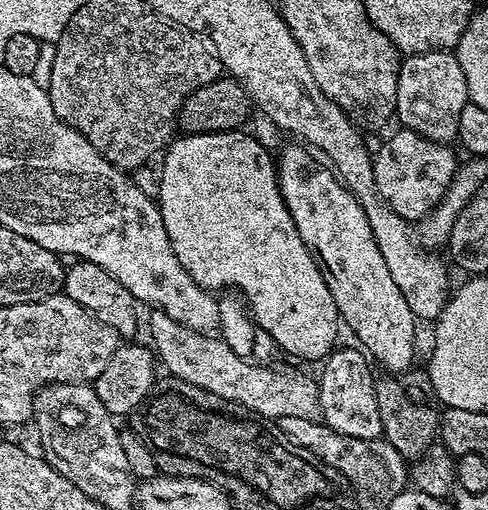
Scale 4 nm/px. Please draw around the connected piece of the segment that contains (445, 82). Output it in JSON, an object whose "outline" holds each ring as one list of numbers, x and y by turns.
{"outline":[[448,50,422,51,408,56,401,65,401,76,397,79,397,105,395,108,396,118,401,118,400,126,407,131,413,131,421,135,431,143,449,145,457,138,459,129,459,113,469,102,467,81,464,79,463,69,457,60,456,54]]}

